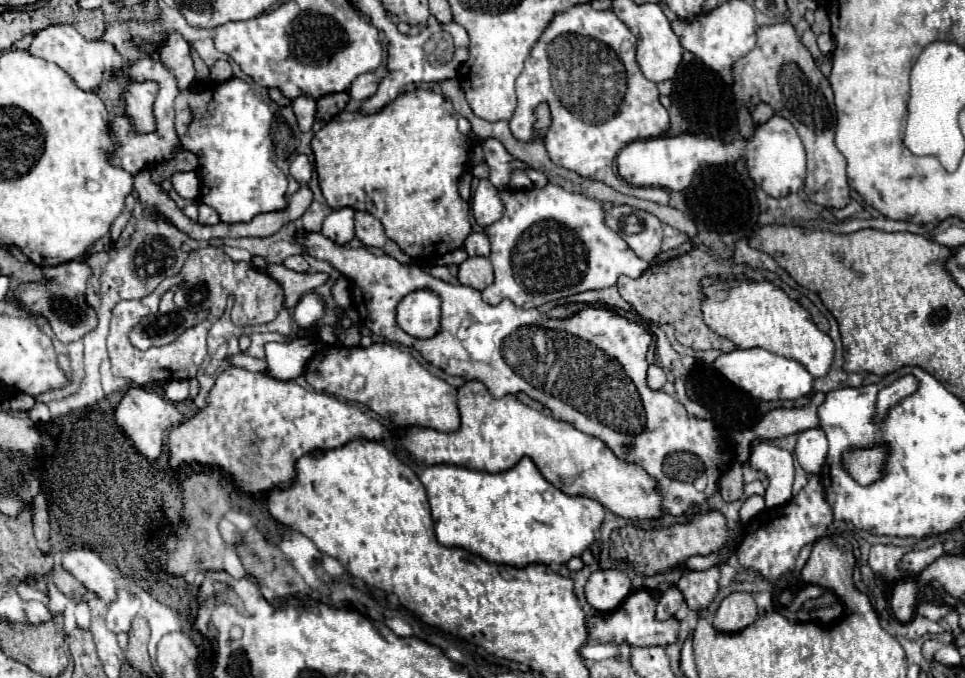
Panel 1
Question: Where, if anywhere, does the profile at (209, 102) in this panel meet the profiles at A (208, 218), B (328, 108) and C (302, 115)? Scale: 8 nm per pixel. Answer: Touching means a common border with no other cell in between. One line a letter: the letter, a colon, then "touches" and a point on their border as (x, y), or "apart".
A: touches (213, 210)
B: apart
C: apart

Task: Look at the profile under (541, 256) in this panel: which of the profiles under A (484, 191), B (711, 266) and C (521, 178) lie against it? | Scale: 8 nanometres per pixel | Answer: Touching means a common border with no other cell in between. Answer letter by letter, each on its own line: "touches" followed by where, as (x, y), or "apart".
A: touches (501, 215)
B: touches (631, 276)
C: touches (520, 190)

